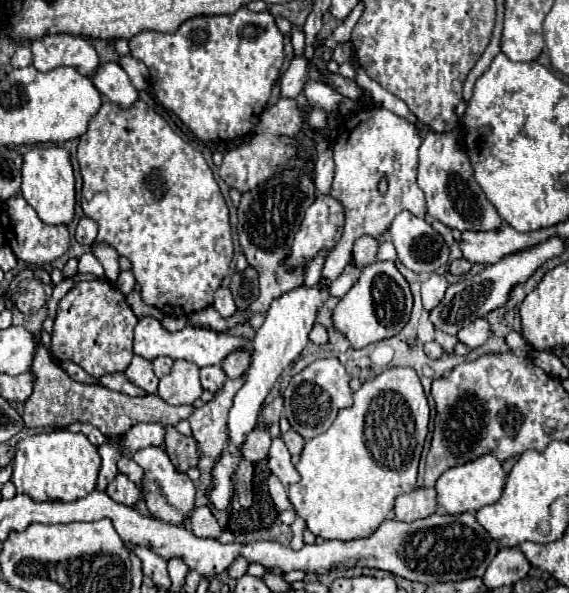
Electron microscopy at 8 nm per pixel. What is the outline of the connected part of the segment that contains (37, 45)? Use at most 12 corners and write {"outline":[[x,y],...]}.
{"outline":[[52,34],[30,44],[34,66],[48,72],[72,66],[92,76],[94,46],[72,34]]}

